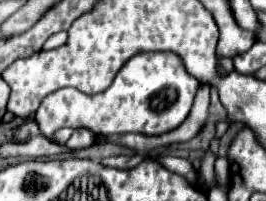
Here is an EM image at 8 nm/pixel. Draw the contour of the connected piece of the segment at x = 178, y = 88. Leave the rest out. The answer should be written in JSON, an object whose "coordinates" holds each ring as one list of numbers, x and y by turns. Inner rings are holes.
{"coordinates":[[139,52,121,66,107,90,99,94,83,94,73,88,59,88,41,102,35,120,45,136,51,136,65,126,85,126,97,136,125,132,159,136,183,124,199,86,199,80,185,70,181,56,175,52]]}

